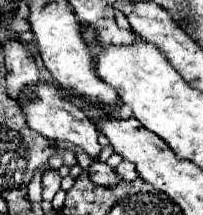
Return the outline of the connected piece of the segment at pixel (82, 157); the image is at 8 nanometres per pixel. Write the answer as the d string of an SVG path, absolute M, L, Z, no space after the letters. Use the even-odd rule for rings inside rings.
M75 150L77 164L89 174L89 178L99 186L117 186L121 182L121 176L107 166L105 162L93 162L87 154L81 154L81 150Z

